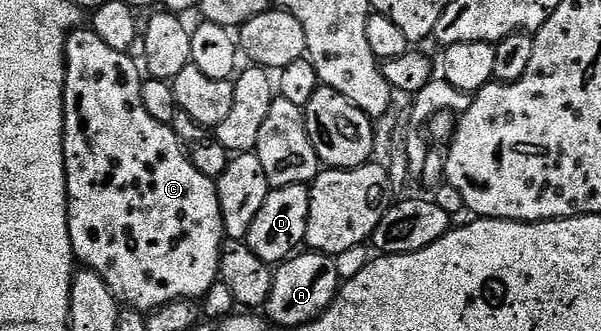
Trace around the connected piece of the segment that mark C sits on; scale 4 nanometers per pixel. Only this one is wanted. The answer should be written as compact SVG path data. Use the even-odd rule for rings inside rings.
M79 27L66 40L66 82L62 96L64 99L62 146L64 147L64 163L66 164L68 231L72 239L74 256L85 268L96 271L96 275L100 275L100 279L104 279L104 283L108 283L112 295L123 306L153 311L159 309L161 305L167 305L173 301L201 299L208 291L208 287L212 287L220 280L218 268L220 267L224 230L215 178L200 175L200 171L196 171L196 167L190 162L183 142L179 141L173 128L152 119L152 115L148 115L142 98L143 80L144 73L139 62L130 59L127 53L121 53L108 47L108 43L104 43L104 39L100 39L100 35L96 35L93 28Z

